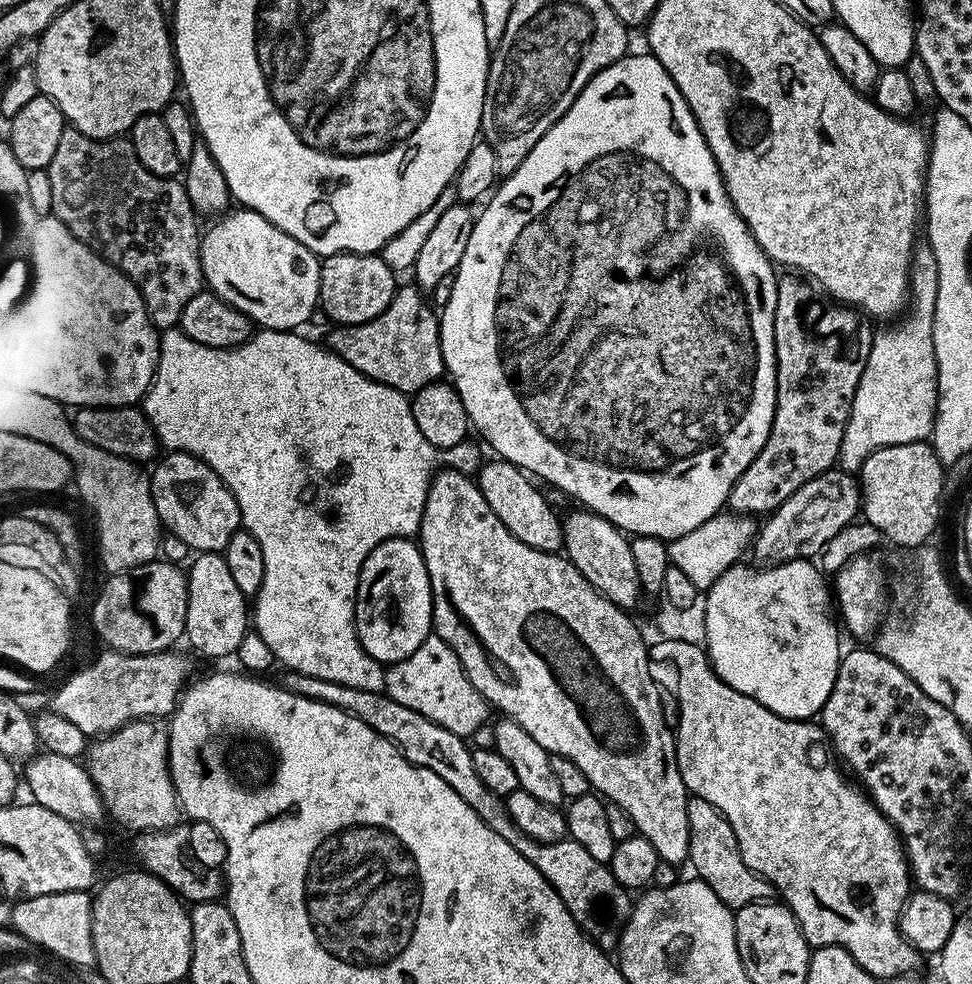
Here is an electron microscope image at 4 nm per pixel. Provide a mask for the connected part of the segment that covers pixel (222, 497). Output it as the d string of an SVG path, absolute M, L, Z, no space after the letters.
M172 452L168 457L150 472L150 483L152 485L152 501L156 507L156 513L161 525L168 528L188 548L193 548L193 553L203 554L205 552L223 553L230 538L241 531L240 507L234 498L234 494L224 485L224 480L218 478L218 474L207 462L191 452Z

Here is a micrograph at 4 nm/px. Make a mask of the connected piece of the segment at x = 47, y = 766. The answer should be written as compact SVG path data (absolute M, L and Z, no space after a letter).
M41 751L39 754L27 761L22 768L22 780L28 783L28 788L32 791L31 799L37 804L46 806L46 810L54 810L54 814L62 814L62 818L66 818L77 826L92 826L96 820L105 819L106 809L104 801L100 798L100 792L96 789L96 783L92 781L92 776L88 772L87 767L79 759L71 760L70 758L62 758L62 754L54 754L53 752Z

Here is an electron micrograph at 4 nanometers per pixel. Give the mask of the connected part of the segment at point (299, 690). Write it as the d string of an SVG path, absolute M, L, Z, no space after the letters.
M291 670L285 671L283 674L285 676L284 680L282 679L282 687L286 690L290 690L302 698L329 704L342 710L348 716L366 722L366 726L370 726L370 730L377 732L383 740L390 741L410 763L417 764L418 767L426 770L434 770L434 774L438 774L438 778L442 778L442 782L446 782L446 786L450 786L450 790L454 790L458 794L458 798L462 798L462 802L466 802L466 806L470 806L470 810L474 810L474 814L478 814L478 818L482 818L482 822L486 822L486 826L490 826L490 830L494 830L494 834L506 838L506 842L510 842L510 846L514 846L514 850L518 850L518 854L525 856L538 870L538 874L542 874L542 878L546 878L546 882L556 891L558 898L562 898L566 910L570 910L570 914L576 919L576 925L584 931L584 935L588 939L595 940L596 945L605 950L615 949L619 945L620 930L630 918L634 903L633 897L628 897L631 896L629 889L621 886L618 878L614 878L614 874L608 869L607 864L600 864L598 858L594 858L583 846L578 846L578 842L565 838L558 841L557 844L543 844L522 834L522 830L518 830L518 826L514 826L504 805L504 800L498 794L494 794L494 790L490 790L490 786L486 786L482 782L482 778L478 778L478 773L474 770L472 748L465 737L450 734L450 730L446 730L446 726L438 726L434 722L430 722L430 718L426 718L418 710L410 710L410 706L402 706L402 702L394 702L394 698L390 698L385 691L354 690L354 686L342 686L342 682L326 682L326 678L314 678L310 674Z

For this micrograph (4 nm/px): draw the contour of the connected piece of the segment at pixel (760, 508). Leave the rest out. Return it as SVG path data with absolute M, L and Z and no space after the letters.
M796 274L779 277L774 310L776 409L766 446L750 462L728 495L727 507L744 516L775 512L794 490L839 461L854 394L870 358L873 321L851 306L812 300L814 288Z

